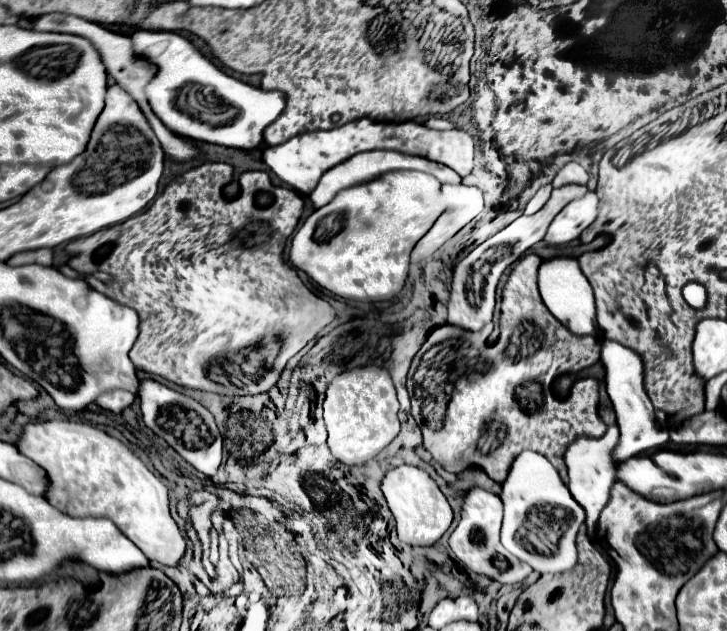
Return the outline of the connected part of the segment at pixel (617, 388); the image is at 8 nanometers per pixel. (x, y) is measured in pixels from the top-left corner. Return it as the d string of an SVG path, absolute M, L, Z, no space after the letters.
M603 339L601 343L601 361L605 365L605 383L607 383L607 393L613 403L613 409L617 413L617 425L619 425L619 443L613 451L613 461L615 465L625 463L631 457L643 455L647 451L653 451L657 447L665 447L669 443L669 431L661 429L655 421L653 405L643 389L643 363L641 359L621 343Z

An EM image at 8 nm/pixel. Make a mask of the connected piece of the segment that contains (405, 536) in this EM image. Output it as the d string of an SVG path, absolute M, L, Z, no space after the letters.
M399 465L391 469L381 483L387 505L397 521L397 535L407 545L435 545L453 521L453 511L439 491L437 483L419 467Z

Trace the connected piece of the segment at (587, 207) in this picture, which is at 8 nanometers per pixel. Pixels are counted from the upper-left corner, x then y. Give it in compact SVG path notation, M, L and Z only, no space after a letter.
M587 191L583 197L571 201L549 225L545 241L549 245L565 245L581 237L581 233L597 219L601 199L595 191Z

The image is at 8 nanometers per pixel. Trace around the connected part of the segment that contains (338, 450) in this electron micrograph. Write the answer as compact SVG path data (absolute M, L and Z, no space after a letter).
M357 367L337 375L323 403L325 427L329 431L329 449L333 457L345 465L357 465L373 459L385 449L399 433L399 401L387 369L383 367Z

